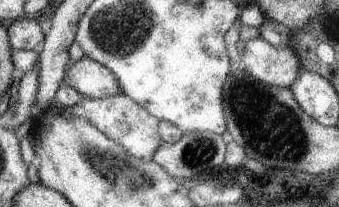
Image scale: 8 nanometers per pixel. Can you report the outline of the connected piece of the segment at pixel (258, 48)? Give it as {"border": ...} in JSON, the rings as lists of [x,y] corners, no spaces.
{"border":[[[261,37],[245,44],[240,59],[241,70],[251,78],[278,89],[289,89],[302,69],[293,46],[273,46]]]}

